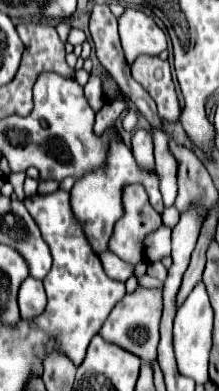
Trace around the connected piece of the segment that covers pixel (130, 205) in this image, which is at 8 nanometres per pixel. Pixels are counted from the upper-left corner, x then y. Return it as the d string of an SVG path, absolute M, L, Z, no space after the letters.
M141 183L123 187L123 217L115 223L109 249L123 261L137 265L143 259L141 243L161 227L161 215L151 207Z

